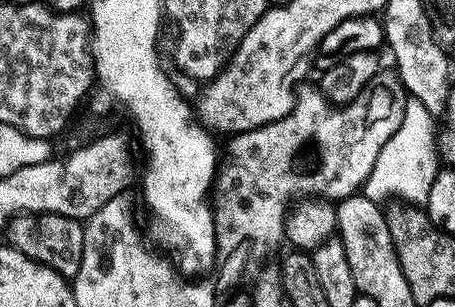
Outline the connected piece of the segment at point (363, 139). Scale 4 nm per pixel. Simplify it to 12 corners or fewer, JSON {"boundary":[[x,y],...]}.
{"boundary":[[300,89],[234,135],[213,198],[223,282],[284,241],[296,200],[362,191],[408,97]]}

